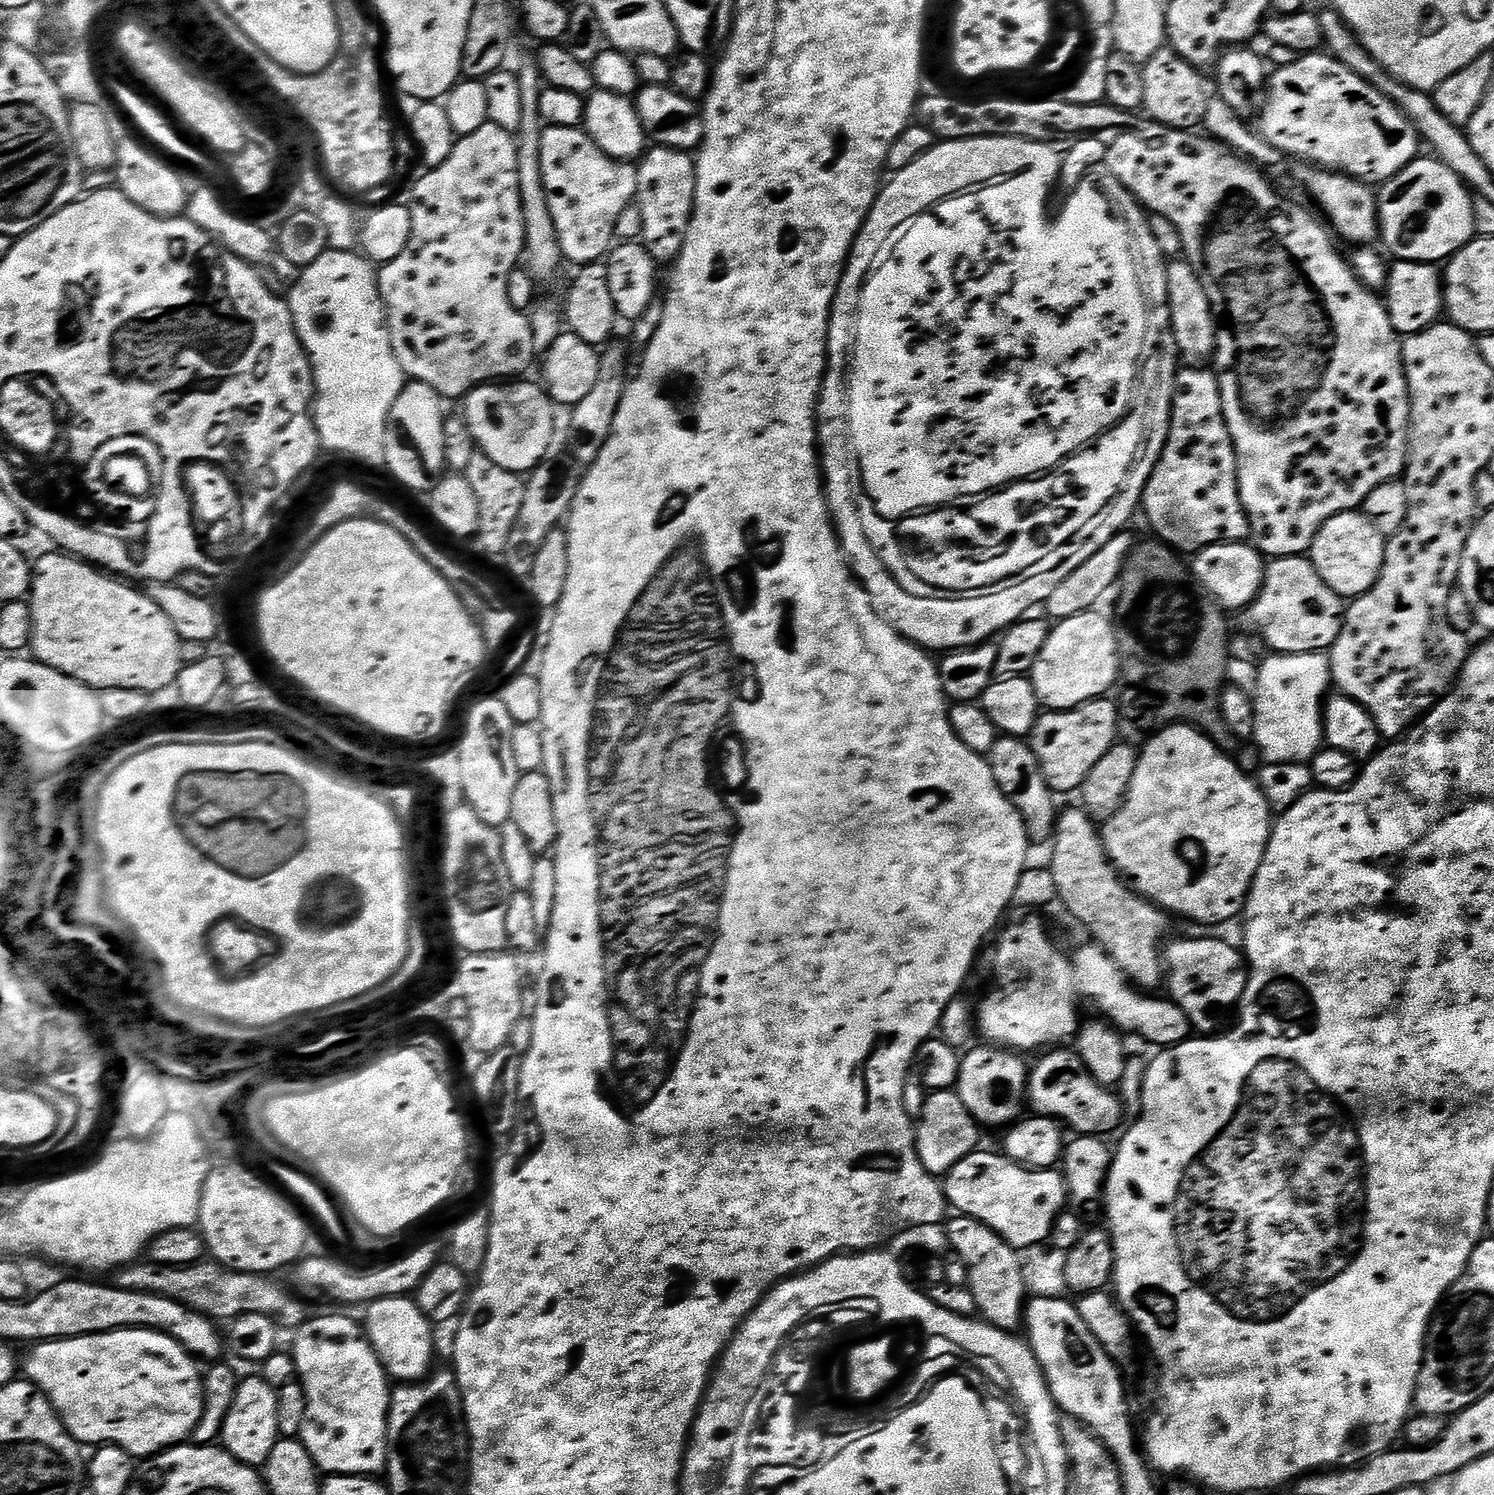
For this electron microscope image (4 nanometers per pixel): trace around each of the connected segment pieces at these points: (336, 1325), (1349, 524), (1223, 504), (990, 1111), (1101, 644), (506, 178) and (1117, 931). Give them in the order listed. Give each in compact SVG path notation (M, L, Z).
M316 1316L305 1319L299 1328L295 1329L296 1345L290 1348L290 1355L296 1362L296 1373L300 1376L300 1383L304 1385L306 1394L306 1418L300 1427L299 1440L306 1446L310 1458L314 1458L317 1468L324 1474L335 1474L337 1476L370 1476L375 1477L383 1473L388 1466L388 1407L392 1404L392 1392L390 1377L384 1370L384 1365L376 1357L372 1344L368 1341L365 1329L360 1328L348 1316Z
M1363 511L1343 512L1330 518L1318 530L1310 549L1310 559L1322 582L1342 598L1366 594L1378 582L1384 565L1386 537L1376 529L1374 522Z
M1182 367L1177 371L1168 440L1143 490L1142 512L1148 515L1153 530L1160 535L1157 537L1181 554L1195 554L1211 544L1249 539L1248 512L1240 501L1240 487L1236 481L1236 448L1232 445L1230 430L1224 421L1220 381L1215 371Z
M1003 1046L984 1047L988 1048L969 1047L963 1053L954 1090L962 1098L962 1106L970 1110L977 1124L981 1126L989 1124L992 1128L1003 1129L1021 1119L1023 1112L1020 1111L1026 1108L1030 1068L1027 1063L1024 1065L1025 1057L1015 1051Z
M1093 610L1091 612L1083 612L1082 614L1074 614L1074 618L1066 618L1065 620L1059 621L1059 623L1057 623L1055 627L1049 631L1048 637L1046 638L1046 646L1042 646L1042 654L1038 654L1038 662L1034 662L1034 666L1032 667L1032 671L1030 673L1030 679L1032 685L1034 686L1034 690L1038 694L1040 703L1045 709L1053 712L1065 712L1071 708L1082 706L1091 700L1099 700L1107 697L1109 693L1111 693L1108 691L1110 691L1112 687L1114 687L1113 689L1117 687L1118 677L1120 676L1120 641L1118 639L1118 632L1114 627L1113 621L1111 624L1106 617L1099 616L1098 613L1099 611Z
M491 122L484 124L479 130L474 130L474 134L459 137L450 158L446 158L446 162L442 162L442 166L429 168L423 174L425 176L412 188L412 197L407 197L406 200L410 210L410 242L406 242L406 250L402 250L402 254L398 254L398 258L394 258L379 269L380 293L388 315L390 346L394 346L394 358L398 358L398 366L402 366L405 377L408 380L426 382L426 386L434 386L434 390L438 390L438 394L444 397L445 401L460 402L469 392L484 384L523 377L520 375L531 366L532 359L537 359L538 356L534 346L531 319L512 305L508 293L510 274L521 263L522 257L525 255L522 198L518 190L516 136L497 124Z
M1083 807L1068 808L1065 812L1063 809L1057 815L1056 831L1050 847L1050 867L1054 874L1054 886L1058 886L1059 903L1064 903L1065 910L1092 935L1089 937L1103 948L1107 956L1114 958L1116 965L1135 987L1141 990L1156 990L1159 984L1161 987L1166 976L1166 965L1160 940L1169 939L1169 913L1163 908L1157 908L1152 901L1145 900L1139 892L1129 887L1124 877L1116 871L1116 867L1108 858L1107 850L1104 849L1101 829L1089 818Z

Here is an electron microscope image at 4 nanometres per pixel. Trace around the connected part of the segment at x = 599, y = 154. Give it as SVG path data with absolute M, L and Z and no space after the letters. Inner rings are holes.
M583 127L553 128L542 131L542 182L546 186L546 202L550 202L550 214L554 218L554 230L558 230L558 242L567 263L583 266L603 261L614 247L618 218L634 204L638 186L637 165L607 156L588 137Z

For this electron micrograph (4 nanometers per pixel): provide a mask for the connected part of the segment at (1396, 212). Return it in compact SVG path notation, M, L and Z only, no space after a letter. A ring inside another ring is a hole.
M1414 159L1403 168L1397 176L1383 181L1378 192L1380 205L1380 234L1379 239L1393 252L1396 260L1413 260L1439 265L1451 260L1452 255L1462 250L1476 236L1474 226L1474 196L1467 184L1450 166L1437 159Z

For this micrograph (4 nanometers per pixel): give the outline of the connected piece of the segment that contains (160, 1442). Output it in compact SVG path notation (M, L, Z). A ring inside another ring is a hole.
M119 1328L69 1340L41 1340L29 1348L32 1349L28 1357L22 1360L23 1375L52 1401L68 1435L81 1445L117 1444L134 1458L156 1456L167 1448L185 1443L194 1426L198 1426L198 1418L202 1418L204 1381L201 1369L196 1369L197 1361L192 1353L166 1332Z

